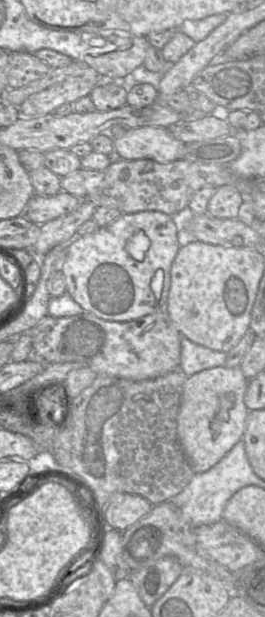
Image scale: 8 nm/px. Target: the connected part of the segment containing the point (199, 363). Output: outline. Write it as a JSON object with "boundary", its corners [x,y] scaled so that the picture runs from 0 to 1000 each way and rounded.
{"boundary":[[[683,546],[675,598],[706,609],[755,601],[849,592],[857,572],[747,559],[702,546]]]}

